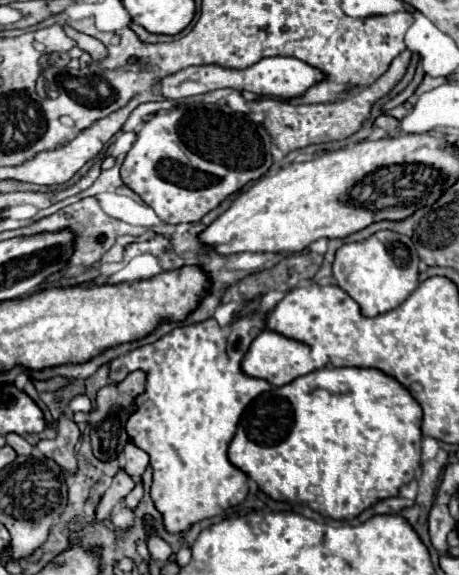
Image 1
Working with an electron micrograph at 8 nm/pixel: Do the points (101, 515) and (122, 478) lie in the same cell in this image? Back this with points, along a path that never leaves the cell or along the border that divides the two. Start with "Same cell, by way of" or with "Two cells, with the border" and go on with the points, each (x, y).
Same cell, by way of (122, 489)

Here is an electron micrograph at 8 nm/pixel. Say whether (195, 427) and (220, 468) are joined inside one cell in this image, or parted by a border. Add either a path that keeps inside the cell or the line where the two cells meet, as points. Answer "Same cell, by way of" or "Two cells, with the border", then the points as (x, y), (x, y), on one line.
Same cell, by way of (206, 446)

